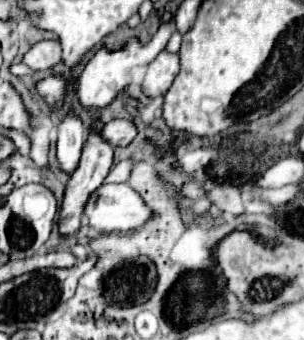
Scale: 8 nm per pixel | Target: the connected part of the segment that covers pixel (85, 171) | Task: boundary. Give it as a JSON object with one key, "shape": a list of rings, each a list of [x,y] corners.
{"shape":[[[93,129],[89,131],[87,135],[87,141],[85,141],[85,147],[83,147],[83,155],[81,155],[81,163],[77,167],[77,171],[69,177],[69,183],[67,183],[67,191],[65,191],[65,199],[63,199],[63,205],[61,205],[61,217],[59,217],[59,231],[63,235],[73,235],[77,233],[77,229],[81,227],[81,215],[83,215],[83,207],[91,195],[91,191],[95,191],[103,179],[107,177],[109,169],[111,169],[111,163],[113,163],[113,147],[103,143],[103,139],[99,137],[99,131]]]}

